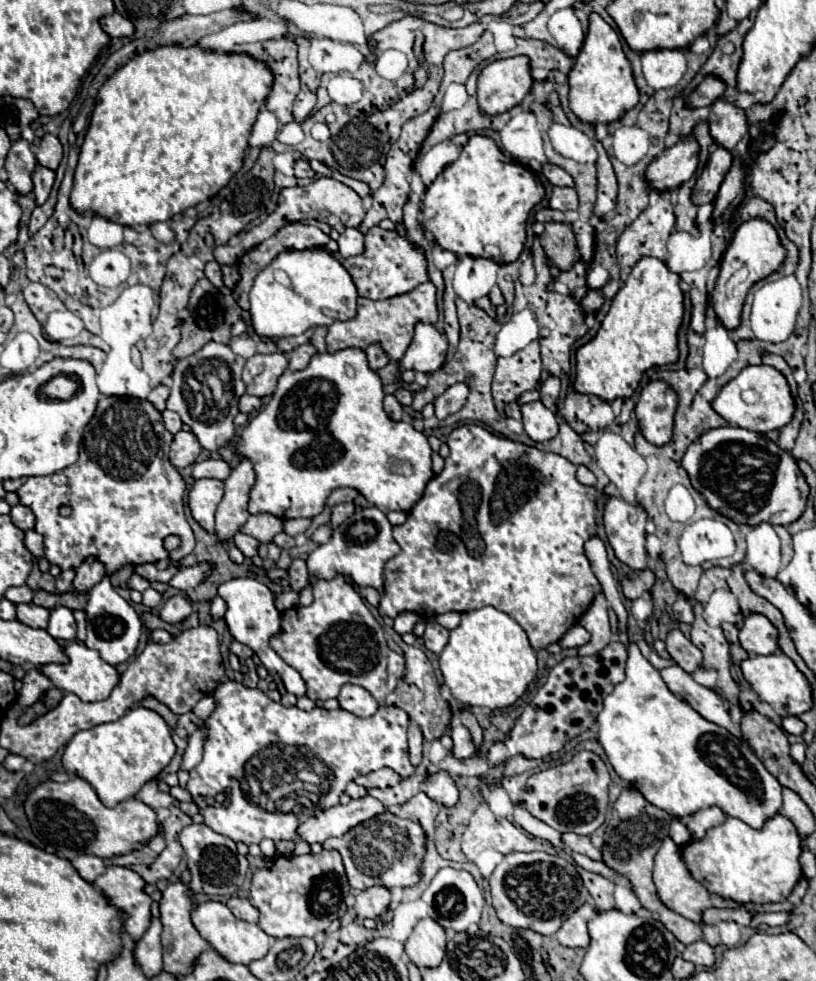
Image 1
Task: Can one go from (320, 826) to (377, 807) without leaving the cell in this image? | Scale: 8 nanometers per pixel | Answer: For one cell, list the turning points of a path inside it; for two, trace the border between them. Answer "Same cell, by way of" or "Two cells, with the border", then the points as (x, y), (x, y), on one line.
Same cell, by way of (328, 823)

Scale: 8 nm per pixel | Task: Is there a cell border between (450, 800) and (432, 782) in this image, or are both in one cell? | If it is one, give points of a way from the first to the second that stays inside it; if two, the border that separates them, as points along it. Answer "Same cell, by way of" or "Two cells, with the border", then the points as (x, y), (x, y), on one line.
Same cell, by way of (447, 786)

